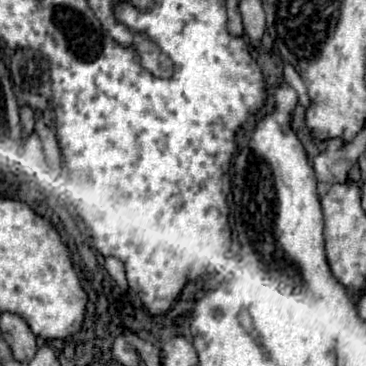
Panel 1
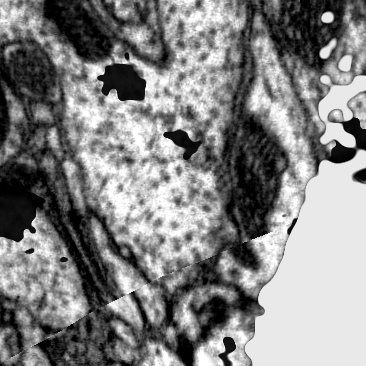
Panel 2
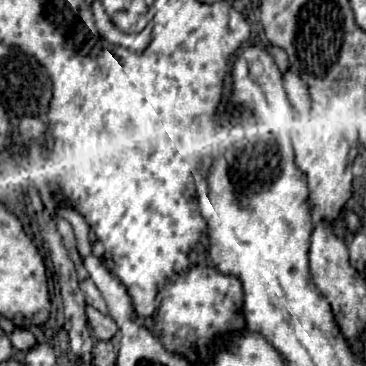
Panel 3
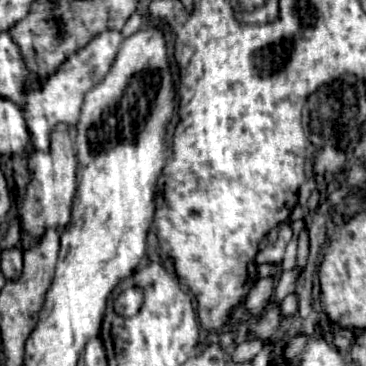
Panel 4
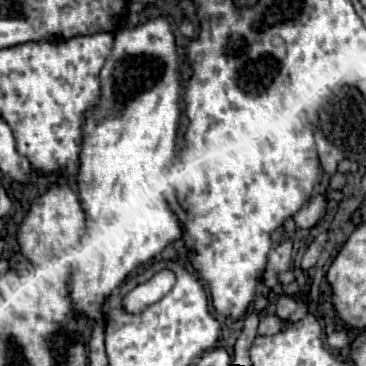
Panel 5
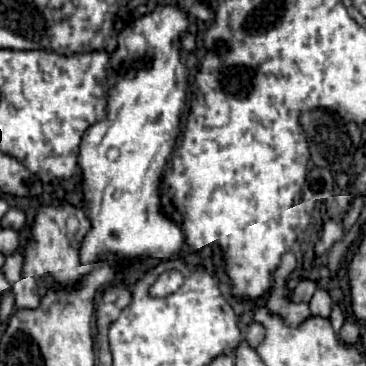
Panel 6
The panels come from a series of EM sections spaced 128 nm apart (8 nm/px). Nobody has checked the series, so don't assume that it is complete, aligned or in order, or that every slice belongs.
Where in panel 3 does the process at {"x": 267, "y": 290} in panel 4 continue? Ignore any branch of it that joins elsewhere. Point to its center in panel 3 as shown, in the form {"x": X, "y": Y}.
{"x": 62, "y": 225}

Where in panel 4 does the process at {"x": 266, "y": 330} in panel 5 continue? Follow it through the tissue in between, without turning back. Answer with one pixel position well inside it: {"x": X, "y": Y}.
{"x": 246, "y": 353}

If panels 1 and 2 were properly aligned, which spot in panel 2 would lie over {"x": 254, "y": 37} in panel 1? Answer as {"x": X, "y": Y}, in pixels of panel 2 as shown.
{"x": 259, "y": 25}

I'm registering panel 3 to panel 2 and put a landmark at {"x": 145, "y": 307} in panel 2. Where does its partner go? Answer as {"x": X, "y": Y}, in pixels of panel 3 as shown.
{"x": 138, "y": 293}

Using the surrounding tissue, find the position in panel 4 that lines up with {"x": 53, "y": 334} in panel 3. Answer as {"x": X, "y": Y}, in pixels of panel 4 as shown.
{"x": 307, "y": 342}

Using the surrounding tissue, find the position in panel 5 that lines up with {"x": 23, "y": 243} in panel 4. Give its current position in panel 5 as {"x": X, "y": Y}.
{"x": 19, "y": 242}

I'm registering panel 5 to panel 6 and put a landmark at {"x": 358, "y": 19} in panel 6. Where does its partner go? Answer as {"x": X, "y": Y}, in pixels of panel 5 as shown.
{"x": 365, "y": 20}

